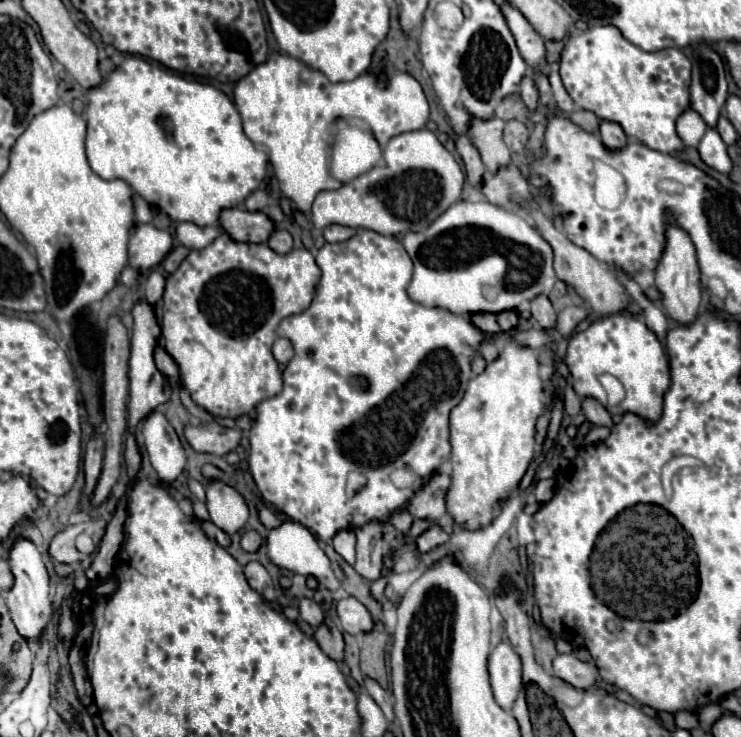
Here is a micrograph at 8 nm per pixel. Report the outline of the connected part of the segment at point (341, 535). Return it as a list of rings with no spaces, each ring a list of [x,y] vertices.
[[[348,529],[338,531],[336,537],[332,539],[332,545],[334,545],[334,549],[336,549],[350,565],[354,565],[354,545],[356,545],[356,537],[354,537],[352,531],[348,531]]]

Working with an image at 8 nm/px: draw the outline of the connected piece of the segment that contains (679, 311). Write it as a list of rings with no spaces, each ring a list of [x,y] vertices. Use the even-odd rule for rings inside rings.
[[[670,221],[666,223],[666,249],[662,253],[654,279],[656,279],[656,289],[662,295],[662,307],[666,309],[668,317],[678,325],[690,325],[698,317],[698,305],[702,299],[700,269],[696,263],[696,251],[690,237]]]

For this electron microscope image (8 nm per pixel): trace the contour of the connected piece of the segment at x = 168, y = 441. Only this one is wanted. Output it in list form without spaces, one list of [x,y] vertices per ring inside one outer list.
[[[154,411],[142,421],[142,435],[150,463],[156,469],[162,487],[172,493],[172,483],[182,475],[186,467],[186,455],[178,435],[160,411]]]

